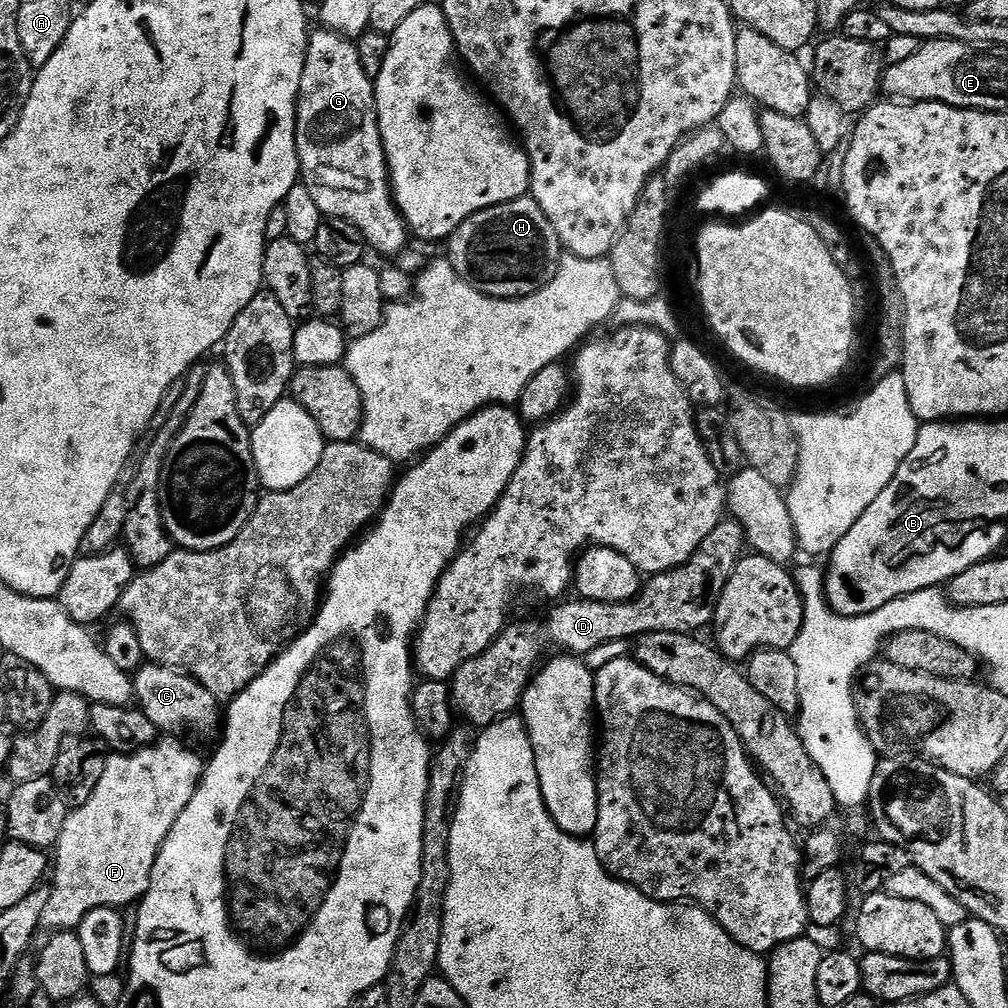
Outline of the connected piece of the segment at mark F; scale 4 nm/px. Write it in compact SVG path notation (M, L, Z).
M168 734L157 739L156 743L134 752L109 755L106 770L102 770L102 778L98 781L98 786L94 786L94 794L86 798L82 807L69 811L66 826L62 826L60 840L54 846L56 877L50 881L50 902L46 902L40 923L45 933L79 929L90 910L123 910L128 904L143 900L148 893L158 854L174 822L178 822L178 814L190 806L190 798L194 798L206 767L205 757L200 757L180 740L183 739Z

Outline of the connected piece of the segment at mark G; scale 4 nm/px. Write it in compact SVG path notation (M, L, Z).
M327 30L313 31L308 37L300 93L296 99L296 149L300 163L300 180L318 202L321 217L344 220L362 234L365 245L384 256L396 256L410 240L404 217L392 198L388 163L384 161L382 134L376 113L376 86L358 62L355 43Z

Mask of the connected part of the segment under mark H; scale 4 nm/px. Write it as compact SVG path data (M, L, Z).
M531 195L490 206L462 222L446 241L446 258L463 280L499 300L521 300L542 290L560 265L562 245L554 226Z

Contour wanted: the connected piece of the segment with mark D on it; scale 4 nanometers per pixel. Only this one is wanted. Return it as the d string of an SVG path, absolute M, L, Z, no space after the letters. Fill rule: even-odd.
M725 518L717 528L710 530L710 534L706 534L702 546L686 563L671 568L669 572L649 575L635 600L590 602L572 598L569 604L550 609L541 620L509 623L485 652L478 654L478 658L470 658L470 662L453 674L450 681L453 709L459 715L461 712L468 719L465 721L472 726L487 726L515 713L541 663L540 655L543 652L552 654L559 650L583 658L588 651L604 643L628 642L645 636L647 632L699 633L699 628L707 624L709 627L713 623L718 598L745 552L742 526L731 518Z

